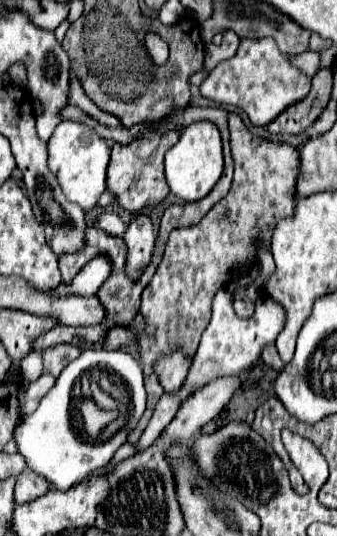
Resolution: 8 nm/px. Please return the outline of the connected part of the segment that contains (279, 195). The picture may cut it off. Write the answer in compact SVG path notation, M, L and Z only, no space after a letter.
M237 113L229 115L229 143L235 161L229 195L221 199L199 221L199 225L179 227L169 235L157 273L143 291L139 313L143 315L147 327L141 333L137 345L147 389L147 409L139 419L139 425L127 437L127 443L131 445L135 445L141 437L157 401L163 395L163 387L153 373L155 359L163 357L163 353L171 353L177 345L187 355L197 351L201 333L211 317L211 301L217 289L237 277L243 265L249 265L257 259L257 245L261 239L265 239L265 245L269 247L269 237L277 221L289 217L295 209L295 177L299 173L297 149L291 145L259 139L243 125Z

